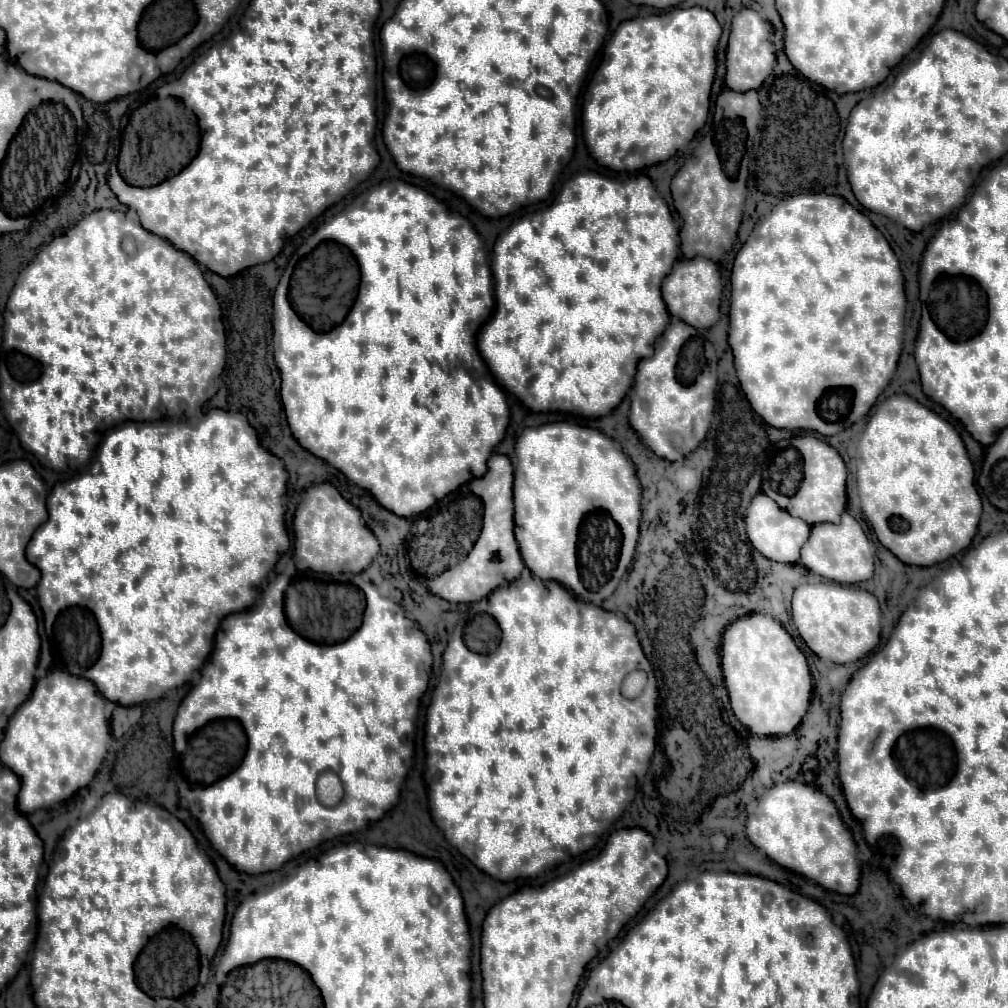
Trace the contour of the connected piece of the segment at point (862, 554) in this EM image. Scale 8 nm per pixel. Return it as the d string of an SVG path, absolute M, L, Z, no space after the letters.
M844 511L838 525L820 523L820 525L812 527L812 533L810 533L808 541L802 547L800 563L806 569L810 569L812 573L816 573L816 575L820 575L828 581L836 581L836 583L844 583L844 585L862 583L862 581L868 581L874 573L872 543L868 541L860 523Z

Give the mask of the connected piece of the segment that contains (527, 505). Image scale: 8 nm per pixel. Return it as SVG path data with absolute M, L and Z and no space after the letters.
M556 421L556 423L524 429L524 433L521 433L518 441L516 441L515 451L514 443L512 443L512 455L507 456L512 456L511 462L514 467L514 535L516 535L516 541L520 545L520 555L524 557L524 565L530 569L530 573L536 579L556 581L556 583L564 585L568 591L572 591L576 595L576 599L588 601L592 605L600 605L604 599L608 599L616 591L622 575L628 571L628 565L630 565L630 561L634 557L634 547L636 547L636 541L638 541L640 485L638 485L638 479L636 479L632 461L604 433L600 433L596 429L590 429L590 427L582 427L578 423L568 423L568 421Z

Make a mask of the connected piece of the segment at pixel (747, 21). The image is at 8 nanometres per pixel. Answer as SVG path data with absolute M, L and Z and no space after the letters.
M742 9L734 15L730 37L728 37L728 47L726 47L724 83L728 89L732 89L736 93L758 89L764 83L764 79L772 73L776 57L774 57L774 45L770 41L770 33L772 33L770 23L764 21L756 11Z

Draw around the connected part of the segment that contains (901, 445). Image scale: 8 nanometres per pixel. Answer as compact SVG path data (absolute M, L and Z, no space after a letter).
M908 395L888 397L868 419L856 447L856 485L860 507L878 541L902 563L930 567L966 549L976 535L982 501L974 487L974 469L954 425Z

